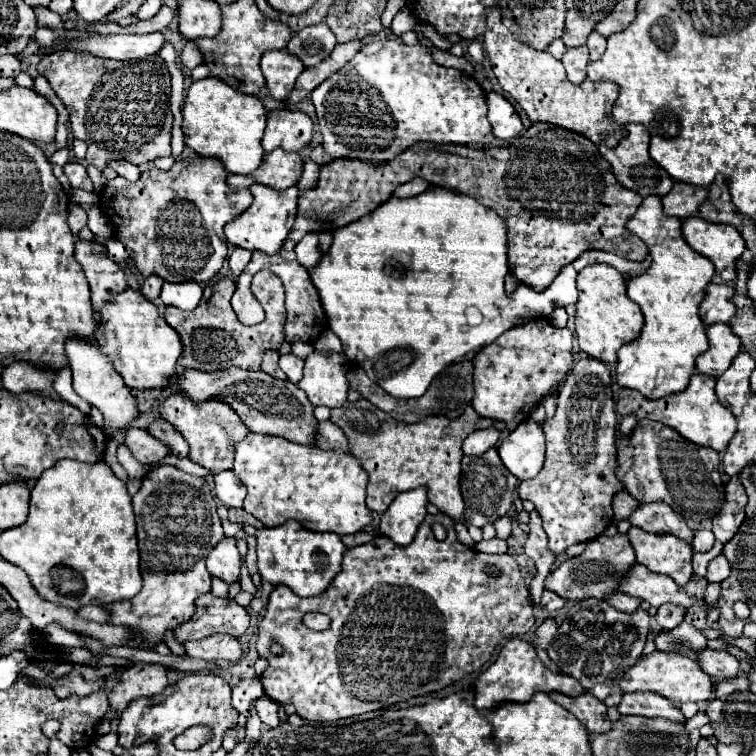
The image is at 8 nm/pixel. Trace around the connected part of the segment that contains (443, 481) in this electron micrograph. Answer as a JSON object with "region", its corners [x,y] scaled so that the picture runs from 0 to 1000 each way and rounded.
{"region":[[[475,526],[472,532],[456,532],[451,540],[438,542],[440,561],[446,561],[459,582],[462,598],[478,608],[480,619],[488,627],[485,643],[485,669],[493,677],[507,680],[520,659],[538,646],[562,643],[565,661],[575,667],[583,677],[597,683],[602,690],[615,690],[615,667],[607,648],[607,624],[610,624],[610,587],[628,569],[634,556],[631,545],[620,537],[612,550],[594,556],[589,550],[565,550],[554,558],[536,561],[525,558],[512,545],[493,537],[488,529]]]}

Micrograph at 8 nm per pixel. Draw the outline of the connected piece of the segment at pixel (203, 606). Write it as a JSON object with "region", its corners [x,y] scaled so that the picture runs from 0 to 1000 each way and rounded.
{"region":[[[279,783],[261,794],[258,815],[231,833],[234,847],[242,852],[247,847],[263,847],[279,839],[303,839],[316,844],[329,831],[329,812],[321,802],[300,791],[284,791]]]}

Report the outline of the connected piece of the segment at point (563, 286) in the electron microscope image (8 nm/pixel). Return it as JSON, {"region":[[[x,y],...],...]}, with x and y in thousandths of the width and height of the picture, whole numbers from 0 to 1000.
{"region":[[[567,246],[560,257],[530,265],[530,262],[517,262],[515,267],[504,270],[501,275],[496,275],[491,283],[470,291],[467,296],[459,296],[448,304],[440,307],[440,323],[435,328],[433,336],[427,336],[427,341],[422,344],[419,354],[411,360],[411,370],[422,386],[425,394],[425,405],[430,410],[433,418],[433,429],[435,434],[448,444],[451,455],[454,455],[454,466],[456,471],[470,479],[472,484],[478,484],[483,489],[483,495],[501,508],[512,521],[522,524],[522,526],[554,526],[562,521],[562,516],[567,513],[570,503],[594,481],[604,481],[612,476],[626,476],[628,468],[642,460],[644,455],[649,455],[652,450],[657,450],[665,439],[671,439],[671,434],[679,434],[684,429],[694,429],[705,421],[721,421],[726,418],[734,407],[747,407],[753,402],[763,399],[763,381],[761,381],[761,368],[763,360],[761,354],[753,349],[747,352],[737,370],[731,370],[731,376],[718,384],[718,386],[709,386],[700,378],[687,374],[679,389],[671,389],[665,381],[665,368],[673,360],[672,340],[671,340],[671,302],[668,302],[668,291],[663,286],[657,286],[652,278],[642,275],[639,270],[634,270],[631,265],[581,249],[581,246]]]}

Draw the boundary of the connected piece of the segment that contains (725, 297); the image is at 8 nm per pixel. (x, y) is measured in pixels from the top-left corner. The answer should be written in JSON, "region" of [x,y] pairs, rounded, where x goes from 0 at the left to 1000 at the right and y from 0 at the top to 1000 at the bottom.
{"region":[[[938,376],[933,384],[933,394],[925,402],[925,418],[933,431],[940,429],[962,429],[970,415],[972,405],[967,399],[972,384],[964,376]]]}

